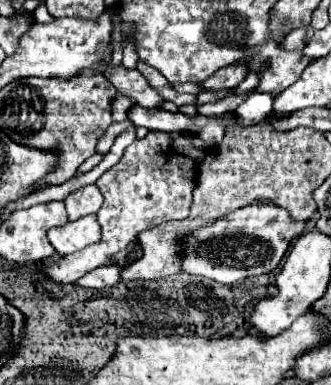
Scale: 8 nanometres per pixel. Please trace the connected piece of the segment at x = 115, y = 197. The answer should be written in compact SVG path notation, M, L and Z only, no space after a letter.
M149 131L143 139L135 139L121 161L97 179L105 201L97 213L101 223L101 241L83 251L65 255L59 263L51 263L43 271L55 283L75 283L95 267L105 265L117 251L133 245L141 231L153 229L165 221L187 219L193 203L193 187L197 187L197 171L205 161L207 151L193 145L193 133L159 133Z

